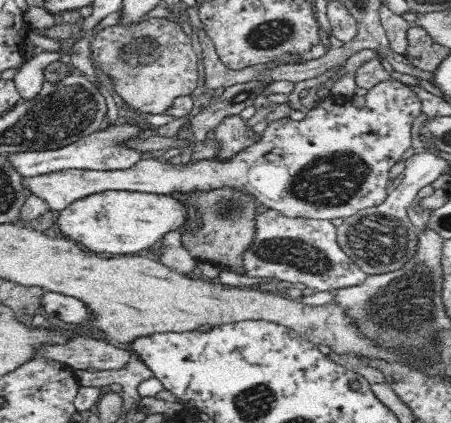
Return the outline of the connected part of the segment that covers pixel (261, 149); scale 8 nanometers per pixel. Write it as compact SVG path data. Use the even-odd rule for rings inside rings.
M389 78L387 80L381 80L379 84L373 85L373 88L370 88L365 94L365 106L363 108L357 108L353 105L350 99L344 99L342 97L333 97L332 95L325 96L321 98L320 101L316 104L314 108L308 110L305 118L302 120L292 120L289 117L283 117L277 120L272 121L267 125L265 130L260 134L257 142L251 144L251 146L241 150L239 154L236 154L231 158L231 160L215 160L214 158L200 159L196 163L191 165L188 164L178 164L172 165L169 162L166 163L165 159L157 159L157 154L153 159L141 159L135 166L131 168L126 168L125 170L111 170L111 171L97 171L97 170L81 170L81 169L67 169L47 174L42 174L36 177L23 177L22 185L25 190L29 190L31 195L41 197L45 201L53 212L59 212L69 207L69 204L75 203L81 198L87 198L93 194L98 194L99 192L107 191L132 191L132 192L147 192L147 193L156 193L157 195L173 195L185 198L189 196L191 192L207 192L211 189L218 189L221 187L233 187L237 189L238 192L244 192L244 194L249 194L256 198L256 200L268 207L269 209L281 212L283 215L292 217L292 218L301 218L301 219L316 219L316 220L325 220L331 221L336 218L345 219L348 216L355 215L357 212L364 211L365 208L377 207L379 204L385 202L385 197L389 196L387 191L387 182L389 181L389 170L392 166L395 166L403 154L411 148L411 130L413 130L413 122L415 118L421 113L421 100L410 87L396 79Z

